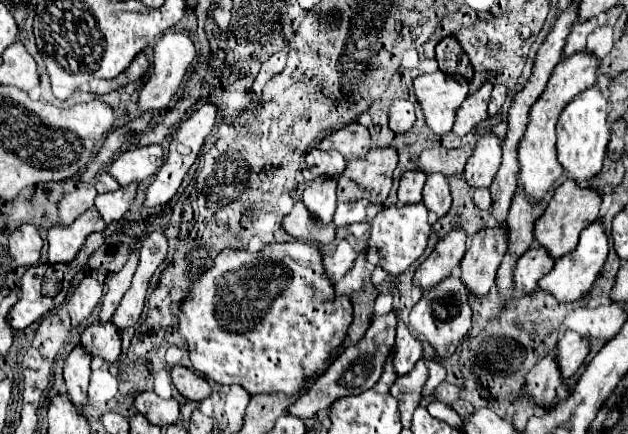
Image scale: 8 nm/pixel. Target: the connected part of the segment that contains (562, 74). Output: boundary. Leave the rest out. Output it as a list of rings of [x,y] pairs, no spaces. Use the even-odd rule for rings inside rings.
[[[585,51],[581,53],[575,53],[573,57],[569,59],[563,59],[545,91],[541,93],[541,97],[537,99],[537,103],[531,107],[531,113],[529,113],[529,123],[527,123],[527,129],[525,129],[525,135],[521,137],[521,143],[519,143],[519,149],[517,149],[517,159],[519,159],[519,173],[517,173],[517,185],[525,191],[525,195],[539,203],[543,201],[549,191],[553,189],[555,181],[563,175],[563,167],[557,159],[557,153],[555,153],[555,123],[559,119],[559,113],[563,111],[563,107],[575,97],[579,95],[581,91],[585,91],[587,87],[591,87],[595,83],[595,69],[597,69],[597,59]]]

